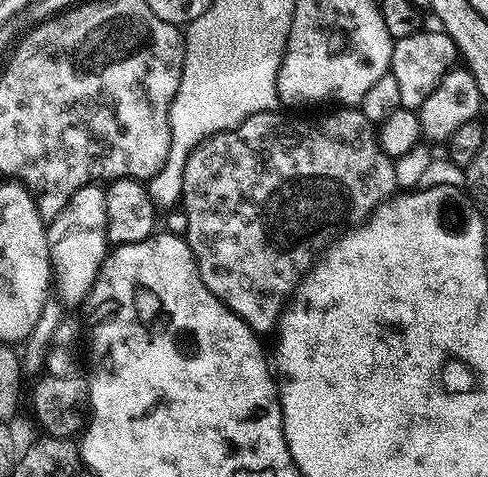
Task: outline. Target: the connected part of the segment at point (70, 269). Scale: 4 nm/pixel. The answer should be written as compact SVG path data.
M98 184L80 188L70 197L60 216L49 223L46 239L50 245L50 268L56 281L57 295L67 307L81 307L94 287L102 261L108 253L105 189Z

